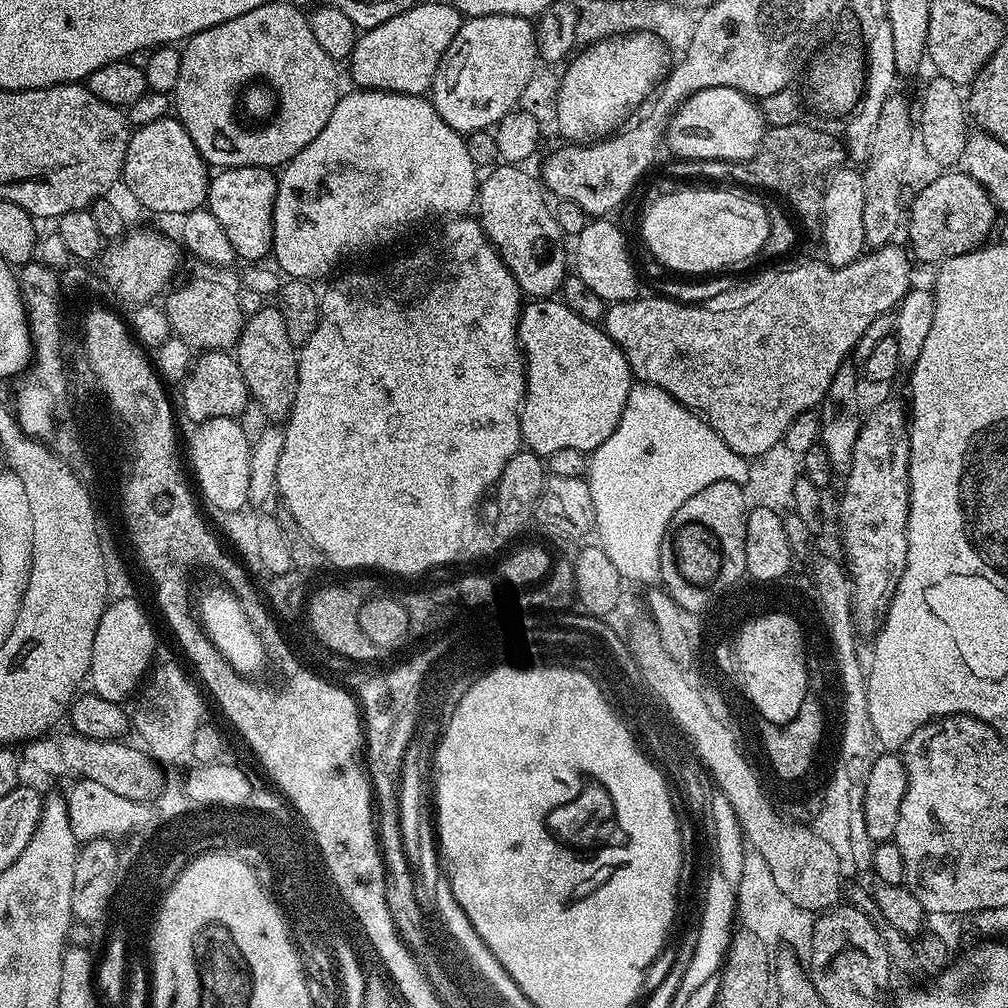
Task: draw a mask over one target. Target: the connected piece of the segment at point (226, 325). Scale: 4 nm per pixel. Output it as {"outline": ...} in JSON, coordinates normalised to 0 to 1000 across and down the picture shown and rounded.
{"outline":[[[190,278],[174,286],[166,291],[167,299],[161,302],[169,315],[173,333],[183,337],[191,347],[229,346],[238,334],[244,316],[240,304],[236,304],[233,289],[218,278]]]}

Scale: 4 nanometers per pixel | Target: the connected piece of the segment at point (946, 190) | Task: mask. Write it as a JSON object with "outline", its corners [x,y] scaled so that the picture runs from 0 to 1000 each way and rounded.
{"outline":[[[937,169],[934,175],[926,174],[921,183],[910,192],[901,208],[899,219],[899,234],[901,230],[900,245],[904,253],[910,259],[917,262],[932,263],[940,257],[941,254],[958,252],[965,250],[967,246],[973,245],[981,237],[980,233],[985,233],[986,227],[990,222],[990,207],[985,202],[980,190],[972,184],[965,175],[960,174],[955,169]]]}

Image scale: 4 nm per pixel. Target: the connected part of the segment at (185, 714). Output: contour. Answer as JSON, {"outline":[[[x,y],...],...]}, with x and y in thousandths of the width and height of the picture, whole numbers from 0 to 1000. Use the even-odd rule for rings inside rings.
{"outline":[[[175,657],[164,659],[146,672],[137,687],[139,695],[135,698],[135,707],[132,705],[129,710],[133,726],[135,722],[136,728],[143,733],[142,741],[152,754],[163,760],[175,758],[178,754],[186,755],[189,751],[192,728],[203,713],[202,694],[197,685],[190,680],[189,673],[178,661]]]}

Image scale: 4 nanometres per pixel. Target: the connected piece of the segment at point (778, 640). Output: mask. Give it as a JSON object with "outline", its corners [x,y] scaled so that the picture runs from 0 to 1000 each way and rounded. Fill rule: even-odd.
{"outline":[[[778,609],[765,611],[757,617],[742,619],[742,624],[734,630],[734,638],[728,643],[736,656],[736,673],[744,688],[744,696],[752,699],[752,704],[757,707],[766,718],[783,718],[796,704],[797,692],[801,685],[801,659],[803,652],[798,651],[798,627],[789,610]]]}

